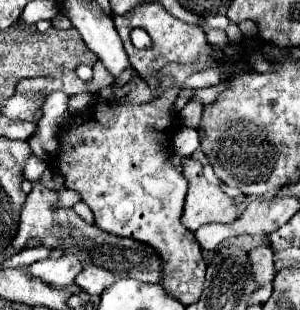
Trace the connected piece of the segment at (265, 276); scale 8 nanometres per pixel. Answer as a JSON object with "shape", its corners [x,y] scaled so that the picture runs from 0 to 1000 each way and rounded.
{"shape":[[[867,790],[860,823],[827,823],[827,835],[840,848],[840,887],[847,887],[853,932],[873,932],[880,919],[893,919],[913,900],[913,881],[920,881],[913,816],[893,790]]]}

